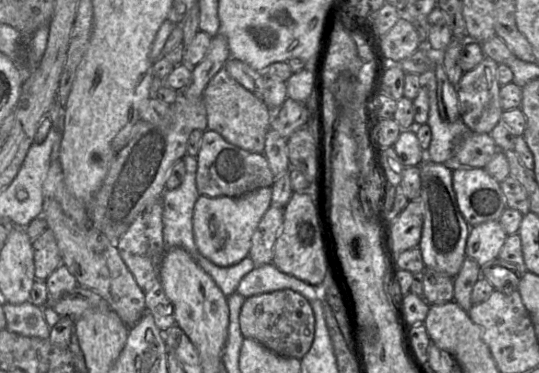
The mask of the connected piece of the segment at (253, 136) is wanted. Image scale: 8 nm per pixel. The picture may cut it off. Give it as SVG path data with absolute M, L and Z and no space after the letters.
M222 68L207 84L201 100L206 108L207 129L216 131L227 142L241 149L263 154L274 112L262 99L246 90Z

